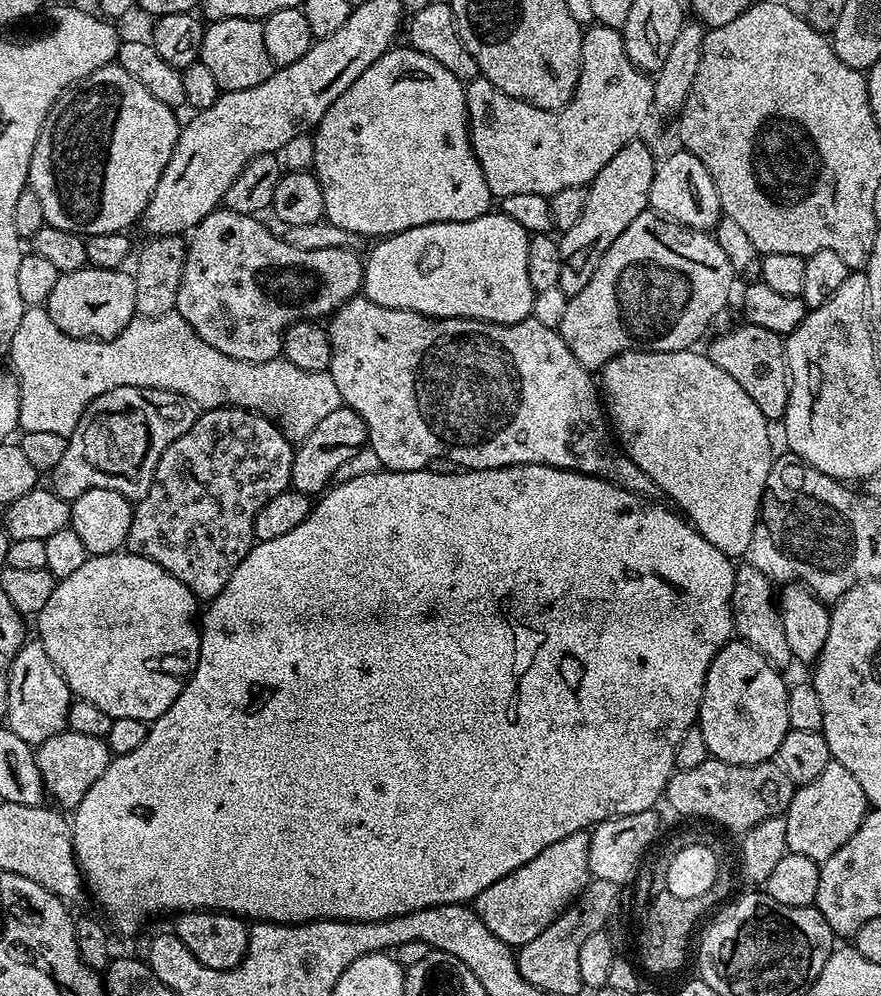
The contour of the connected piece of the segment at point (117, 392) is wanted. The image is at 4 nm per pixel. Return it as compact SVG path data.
M127 384L96 396L94 402L86 406L78 426L74 426L72 435L68 437L62 462L58 462L50 473L52 491L58 494L58 498L69 502L86 494L86 490L114 490L133 502L142 499L152 485L158 458L162 458L166 446L170 446L174 438L182 438L182 434L190 430L197 415L197 409L185 396L161 388L135 388Z

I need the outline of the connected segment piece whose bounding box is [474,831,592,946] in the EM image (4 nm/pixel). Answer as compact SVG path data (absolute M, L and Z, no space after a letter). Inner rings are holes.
M587 831L570 834L562 838L562 842L554 842L554 846L546 846L546 850L530 858L526 866L518 866L518 870L506 874L506 878L498 878L494 886L486 886L474 901L475 910L482 922L486 922L486 928L509 946L523 946L538 938L538 934L553 924L588 884L592 875L591 841Z

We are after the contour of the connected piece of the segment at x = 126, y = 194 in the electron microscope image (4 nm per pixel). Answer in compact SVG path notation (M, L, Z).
M113 62L94 70L85 80L73 84L71 88L57 98L54 106L49 110L46 122L42 122L42 130L38 134L38 142L34 146L34 154L30 158L30 170L28 171L28 184L30 191L38 194L42 201L42 214L47 227L58 230L70 230L82 237L93 236L94 234L114 234L131 229L131 224L143 217L146 206L154 194L154 186L158 186L158 178L162 178L162 170L166 170L166 162L170 162L170 154L174 154L174 146L180 137L181 121L176 121L177 113L166 102L158 102L150 93L142 87L135 78L130 78L126 70Z

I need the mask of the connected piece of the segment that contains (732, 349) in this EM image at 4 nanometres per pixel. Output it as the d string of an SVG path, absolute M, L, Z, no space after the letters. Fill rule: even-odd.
M747 322L741 328L732 328L716 336L706 347L706 355L718 370L726 370L762 410L769 422L780 422L788 405L788 363L784 357L784 340L781 333L766 330Z

